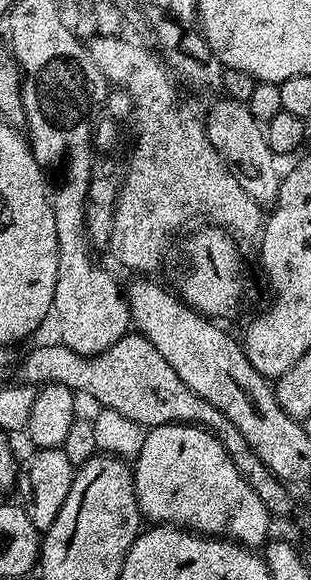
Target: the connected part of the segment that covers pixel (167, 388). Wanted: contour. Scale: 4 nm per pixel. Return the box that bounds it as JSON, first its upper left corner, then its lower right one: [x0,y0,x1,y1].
[18,332,295,518]

